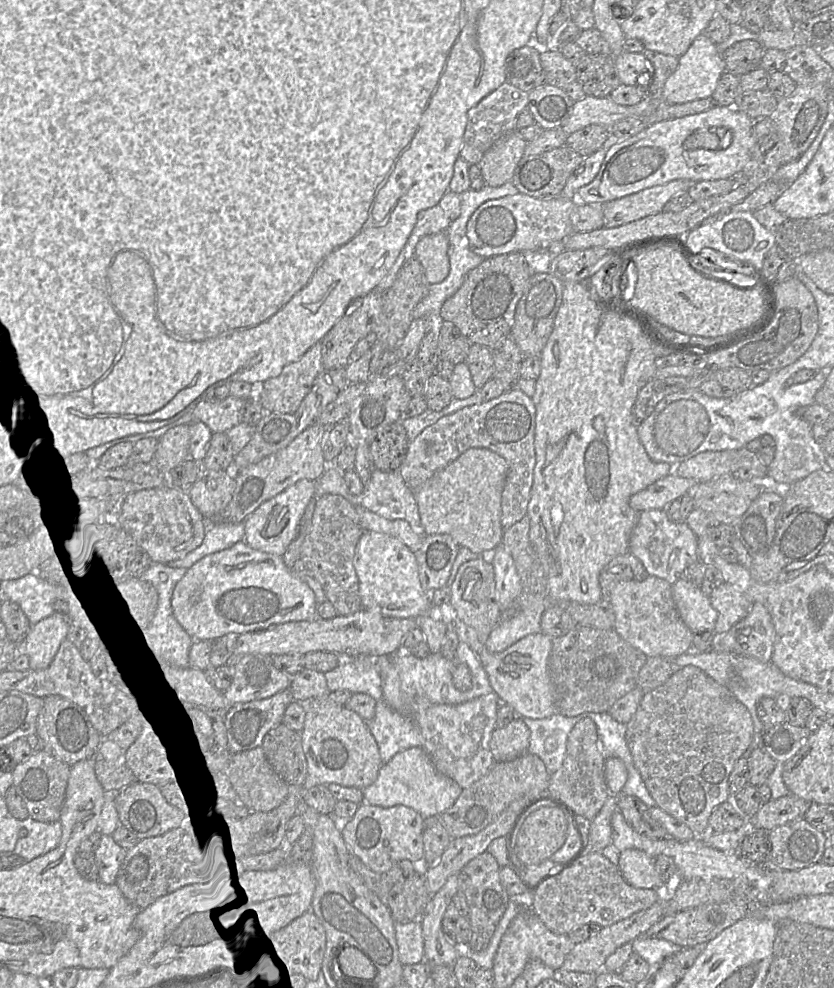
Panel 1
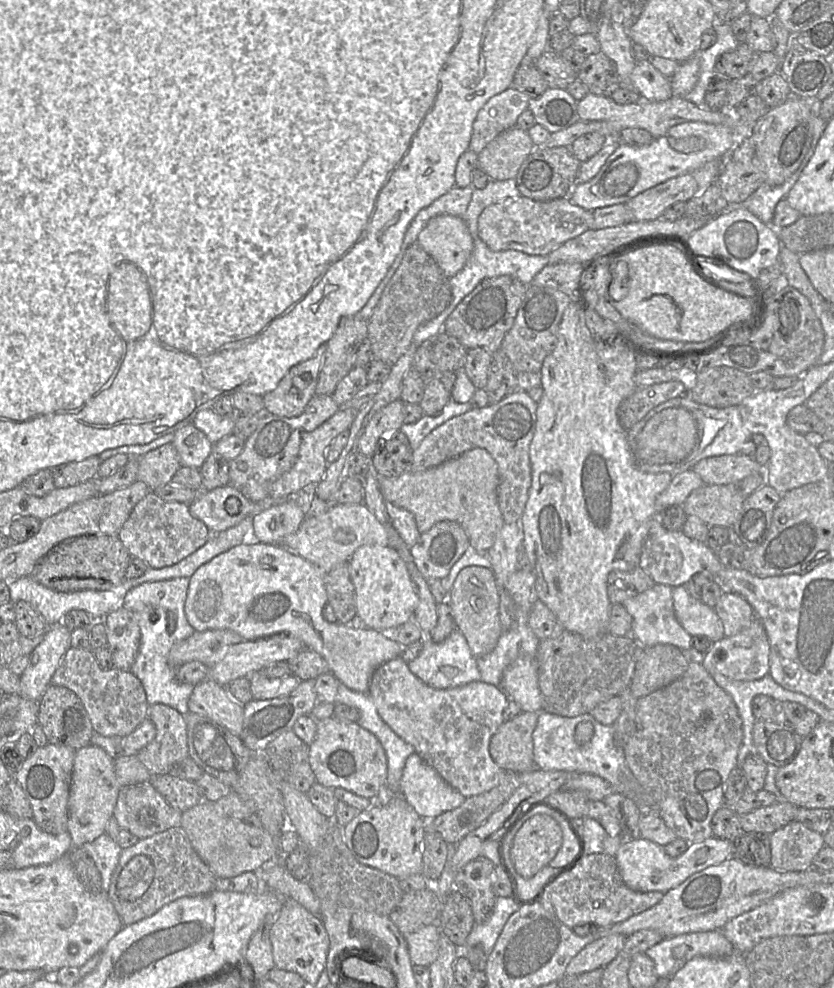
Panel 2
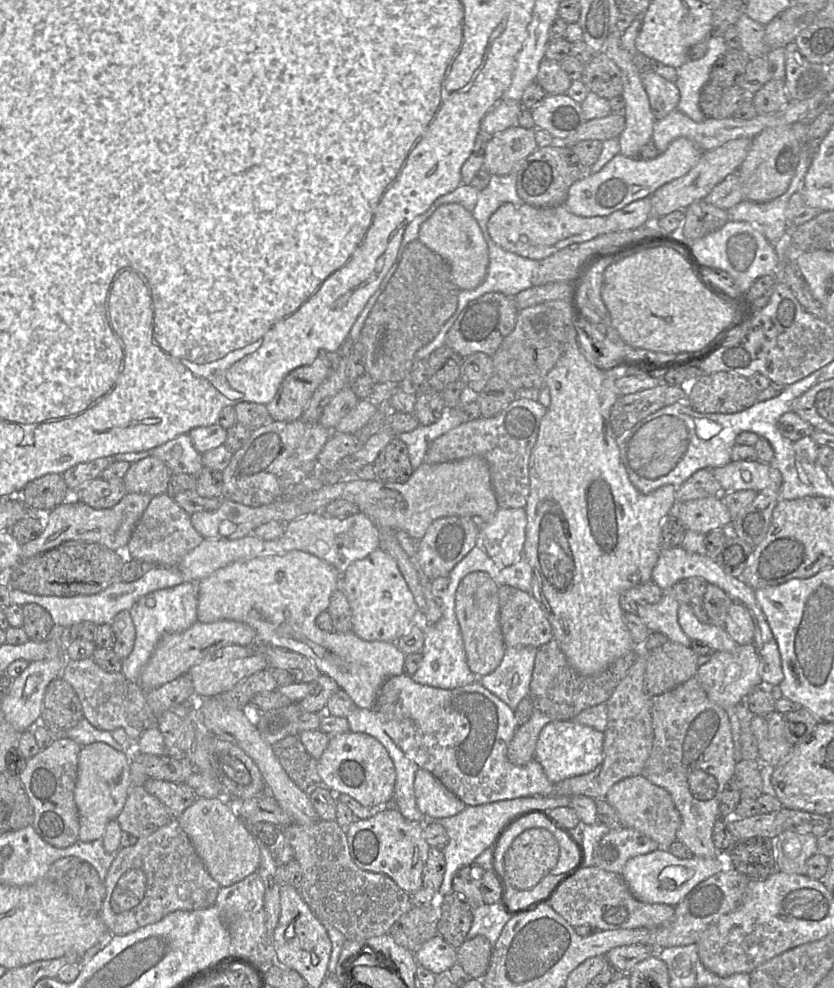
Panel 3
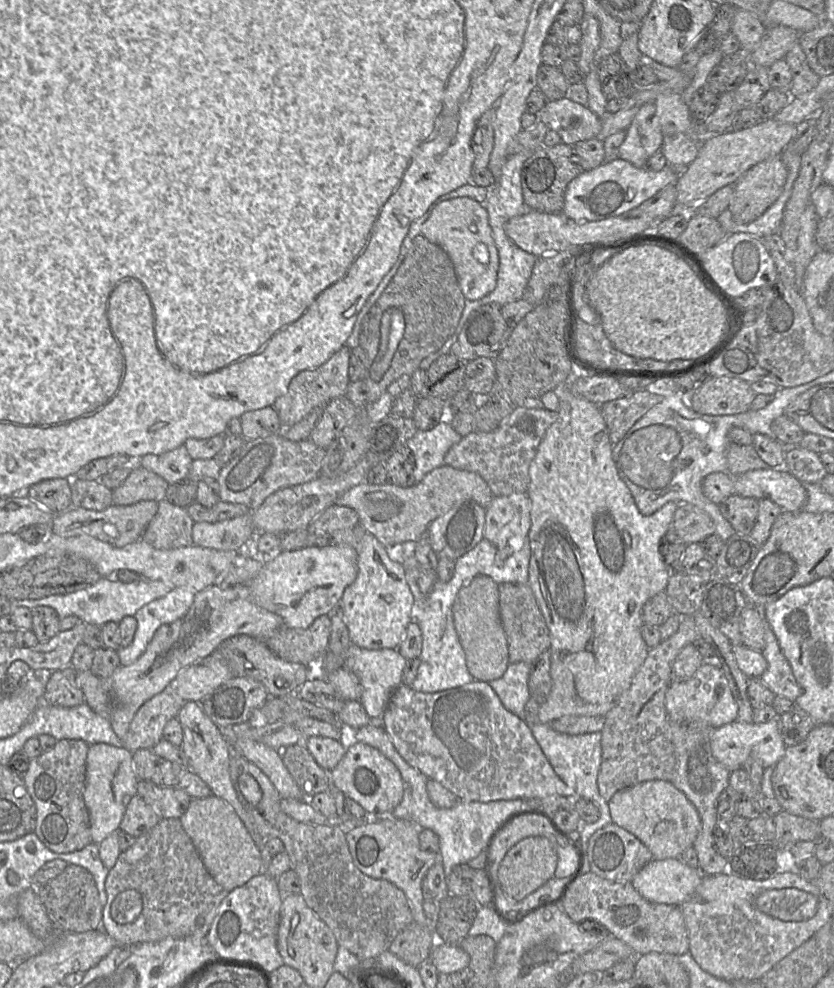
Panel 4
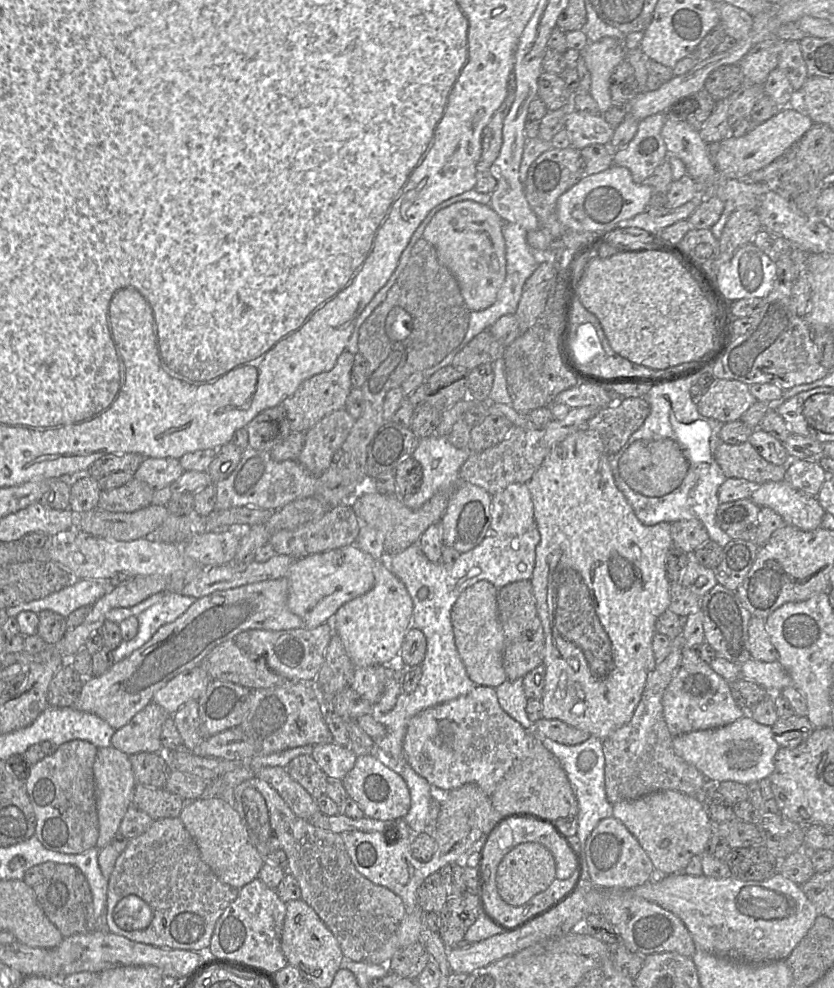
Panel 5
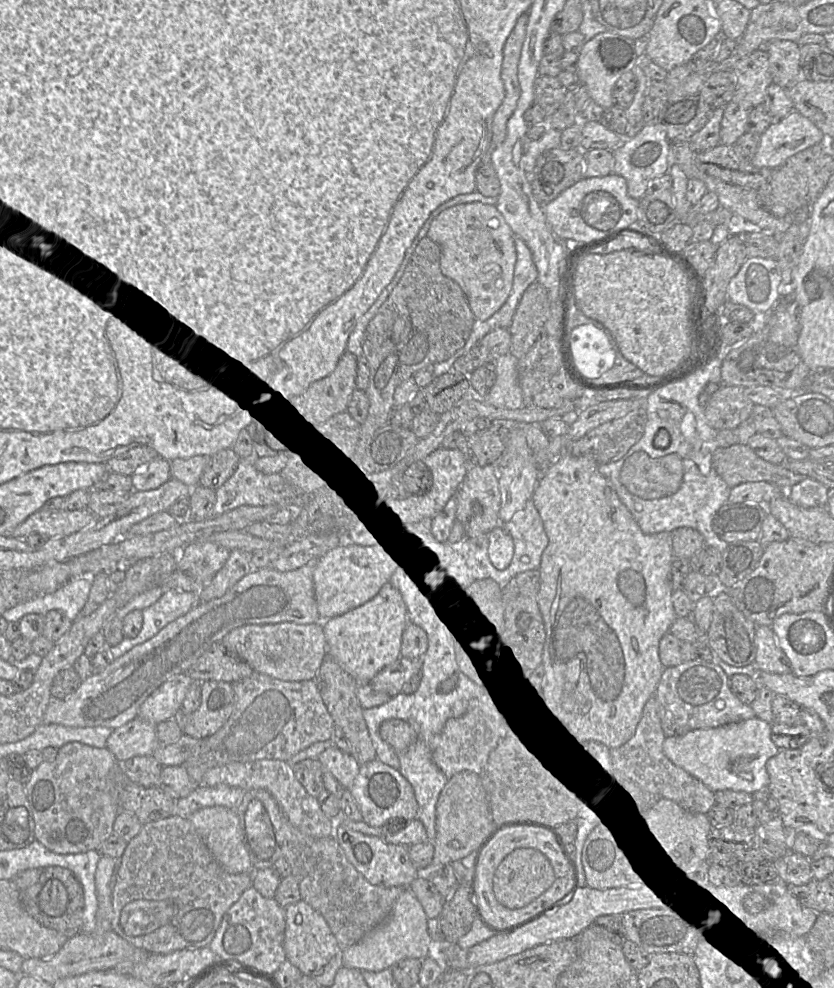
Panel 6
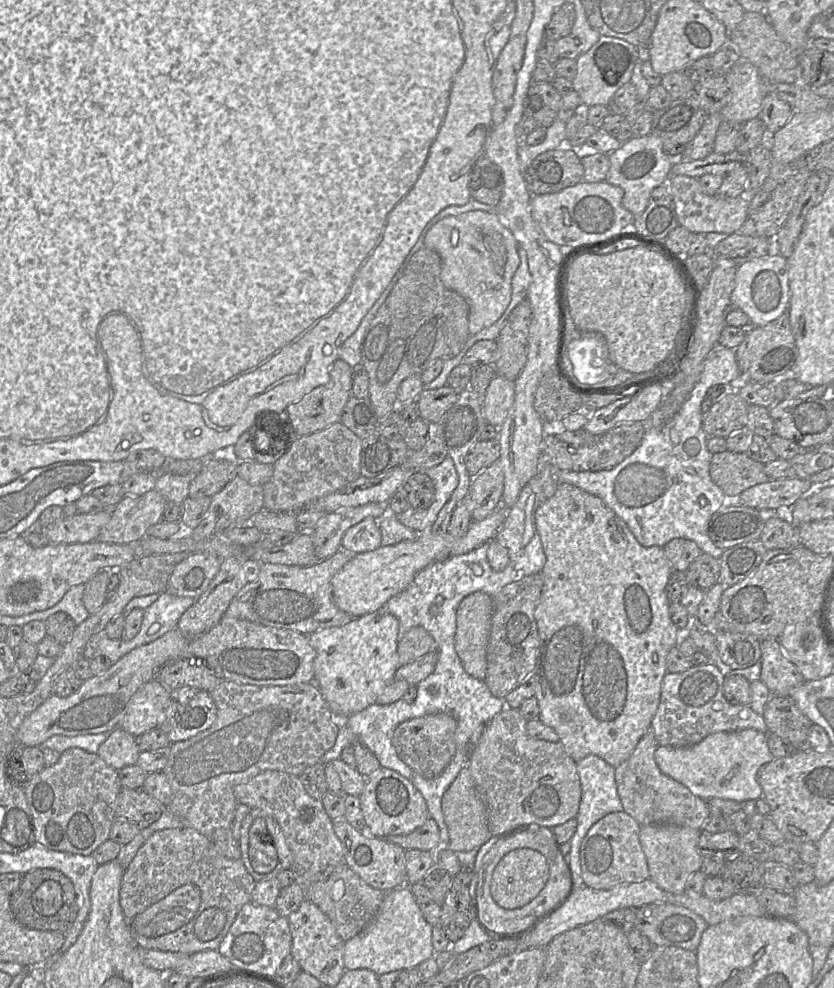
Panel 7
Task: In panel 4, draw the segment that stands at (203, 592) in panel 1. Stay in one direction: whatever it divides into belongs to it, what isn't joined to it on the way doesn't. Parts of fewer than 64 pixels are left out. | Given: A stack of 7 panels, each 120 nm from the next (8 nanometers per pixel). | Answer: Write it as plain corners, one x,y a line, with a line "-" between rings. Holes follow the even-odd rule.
340,544
307,547
295,551
277,551
265,559
259,574
247,587
255,603
277,615
291,629
307,629
316,618
329,615
338,607
344,590
358,574
355,548
-
352,643
349,646
343,668
350,670
359,678
363,688
360,702
370,718
382,717
393,693
402,684
406,662
397,649
369,650

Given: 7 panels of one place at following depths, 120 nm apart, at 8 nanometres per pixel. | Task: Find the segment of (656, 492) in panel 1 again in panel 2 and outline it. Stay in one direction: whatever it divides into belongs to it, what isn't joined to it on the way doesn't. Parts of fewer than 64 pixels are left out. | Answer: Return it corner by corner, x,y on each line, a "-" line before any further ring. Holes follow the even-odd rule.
692,469
673,475
668,487
656,498
657,511
671,505
683,505
691,492
704,484
701,477

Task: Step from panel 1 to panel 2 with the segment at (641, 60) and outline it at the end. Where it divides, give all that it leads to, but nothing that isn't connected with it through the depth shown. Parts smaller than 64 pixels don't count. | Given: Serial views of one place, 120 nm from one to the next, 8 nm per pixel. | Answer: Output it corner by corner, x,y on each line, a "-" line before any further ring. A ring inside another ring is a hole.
649,60
637,62
631,74
631,87
641,99
661,102
673,96
670,79
658,71

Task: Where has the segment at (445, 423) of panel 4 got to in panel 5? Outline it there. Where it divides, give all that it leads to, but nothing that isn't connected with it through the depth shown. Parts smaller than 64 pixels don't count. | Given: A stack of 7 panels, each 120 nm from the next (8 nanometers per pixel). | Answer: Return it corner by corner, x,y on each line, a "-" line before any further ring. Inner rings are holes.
431,435
420,439
419,445
411,456
422,466
422,484
415,494
401,498
405,506
415,510
438,492
454,492
457,489
460,484
460,468
470,456
470,450
468,448
456,448
449,442
447,436

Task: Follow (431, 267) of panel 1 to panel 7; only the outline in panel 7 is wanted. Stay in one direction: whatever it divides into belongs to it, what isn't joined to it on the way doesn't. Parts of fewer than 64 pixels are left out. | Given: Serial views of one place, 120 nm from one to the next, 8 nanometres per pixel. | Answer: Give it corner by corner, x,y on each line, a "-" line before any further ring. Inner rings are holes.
474,210
438,219
430,222
424,229
423,246
434,250
441,258
441,281
444,286
457,292
467,301
470,335
494,324
510,303
512,278
520,264
517,241
502,218
497,213

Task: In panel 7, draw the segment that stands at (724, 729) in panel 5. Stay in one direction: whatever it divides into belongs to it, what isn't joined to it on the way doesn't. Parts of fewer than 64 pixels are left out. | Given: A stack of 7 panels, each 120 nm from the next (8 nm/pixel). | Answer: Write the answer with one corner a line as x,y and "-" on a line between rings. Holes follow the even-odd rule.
755,729
713,733
698,744
686,748
659,745
654,757
663,774
687,787
695,796
706,801
719,798
739,803
748,800
757,801
763,797
762,788
756,779
757,772
763,764
771,762
775,758
768,747
768,734

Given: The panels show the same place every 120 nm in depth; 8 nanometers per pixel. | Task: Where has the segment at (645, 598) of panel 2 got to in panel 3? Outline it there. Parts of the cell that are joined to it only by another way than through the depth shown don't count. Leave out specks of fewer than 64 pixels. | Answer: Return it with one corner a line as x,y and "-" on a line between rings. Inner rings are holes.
665,592
657,603
641,606
637,616
650,632
662,633
669,641
690,646
691,639
678,622
678,608
679,603
673,594

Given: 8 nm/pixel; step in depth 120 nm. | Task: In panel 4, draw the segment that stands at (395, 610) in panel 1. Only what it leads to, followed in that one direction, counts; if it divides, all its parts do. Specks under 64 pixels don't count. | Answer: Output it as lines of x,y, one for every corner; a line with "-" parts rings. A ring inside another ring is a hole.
366,533
357,545
358,574
342,595
339,607
343,610
352,644
369,650
398,649
411,622
411,611
414,603
413,595
407,584
402,563
392,560
387,549
371,534

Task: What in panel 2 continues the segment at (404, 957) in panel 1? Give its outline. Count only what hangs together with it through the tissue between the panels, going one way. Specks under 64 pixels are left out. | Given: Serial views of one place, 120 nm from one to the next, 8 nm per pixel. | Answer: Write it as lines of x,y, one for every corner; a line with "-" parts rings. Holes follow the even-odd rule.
431,924
403,935
413,965
429,967
438,957
440,928

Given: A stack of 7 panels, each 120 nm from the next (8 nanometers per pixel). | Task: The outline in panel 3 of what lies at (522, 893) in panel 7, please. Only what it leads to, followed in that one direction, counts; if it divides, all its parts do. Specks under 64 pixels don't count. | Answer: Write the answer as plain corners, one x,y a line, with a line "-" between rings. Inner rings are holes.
531,828
511,844
504,858
505,885
520,890
536,886
558,863
560,849
555,836
544,828

